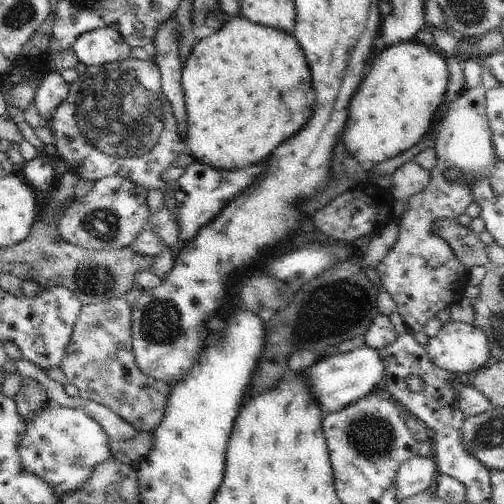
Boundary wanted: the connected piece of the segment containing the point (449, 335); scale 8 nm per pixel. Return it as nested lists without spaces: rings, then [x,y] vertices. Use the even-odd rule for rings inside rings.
[[[452,320],[429,338],[426,350],[432,364],[450,374],[478,372],[488,365],[491,357],[483,330]]]

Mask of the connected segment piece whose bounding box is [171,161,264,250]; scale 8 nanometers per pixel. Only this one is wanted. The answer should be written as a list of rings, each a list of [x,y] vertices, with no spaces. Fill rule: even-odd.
[[[194,161],[186,168],[185,173],[177,180],[172,182],[174,191],[174,200],[176,200],[177,231],[179,232],[179,246],[172,248],[179,250],[180,245],[192,240],[199,233],[202,226],[207,225],[220,210],[234,200],[238,192],[242,192],[246,186],[254,182],[254,178],[262,172],[264,164],[250,166],[238,172],[232,172],[226,169],[215,169]]]

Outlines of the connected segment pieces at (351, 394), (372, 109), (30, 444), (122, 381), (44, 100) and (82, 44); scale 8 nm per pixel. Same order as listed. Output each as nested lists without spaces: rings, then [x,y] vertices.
[[[362,346],[352,352],[331,355],[323,358],[316,366],[312,366],[312,378],[308,376],[308,372],[304,372],[304,380],[308,382],[308,386],[312,388],[312,394],[316,394],[316,400],[320,402],[320,408],[326,414],[337,413],[345,406],[360,400],[382,380],[384,376],[385,362],[379,355],[379,351],[372,347]]]
[[[406,41],[382,50],[358,86],[350,102],[350,116],[344,132],[346,150],[360,162],[373,168],[400,156],[428,133],[434,113],[443,103],[448,84],[447,57],[435,46]]]
[[[48,404],[27,422],[17,449],[21,465],[51,485],[59,501],[62,495],[71,494],[88,482],[100,463],[113,459],[111,440],[102,426],[81,405],[67,407]]]
[[[125,297],[83,305],[80,316],[66,347],[66,354],[59,364],[70,384],[79,390],[84,400],[95,400],[107,406],[129,422],[137,432],[152,432],[164,416],[168,390],[164,382],[156,382],[144,374],[135,363],[131,335],[132,307]]]
[[[53,69],[46,72],[35,94],[34,104],[37,106],[46,126],[53,118],[55,110],[67,98],[69,84],[62,77],[62,71]]]
[[[98,27],[81,34],[71,46],[79,62],[87,67],[129,58],[130,45],[114,27]]]

